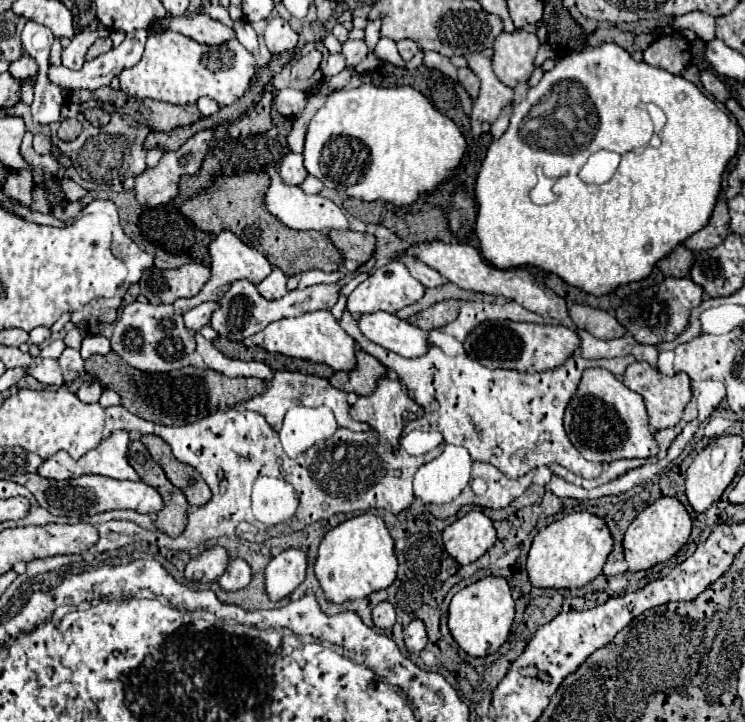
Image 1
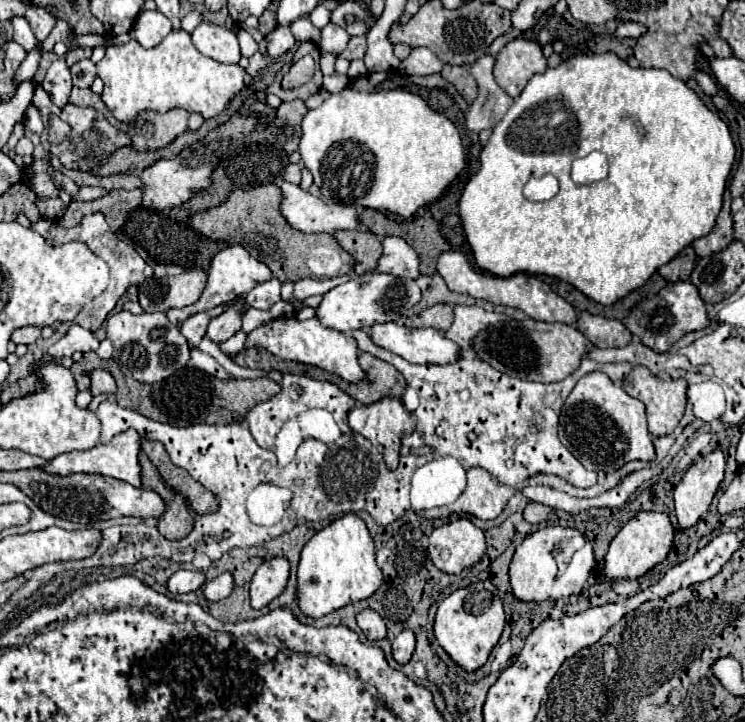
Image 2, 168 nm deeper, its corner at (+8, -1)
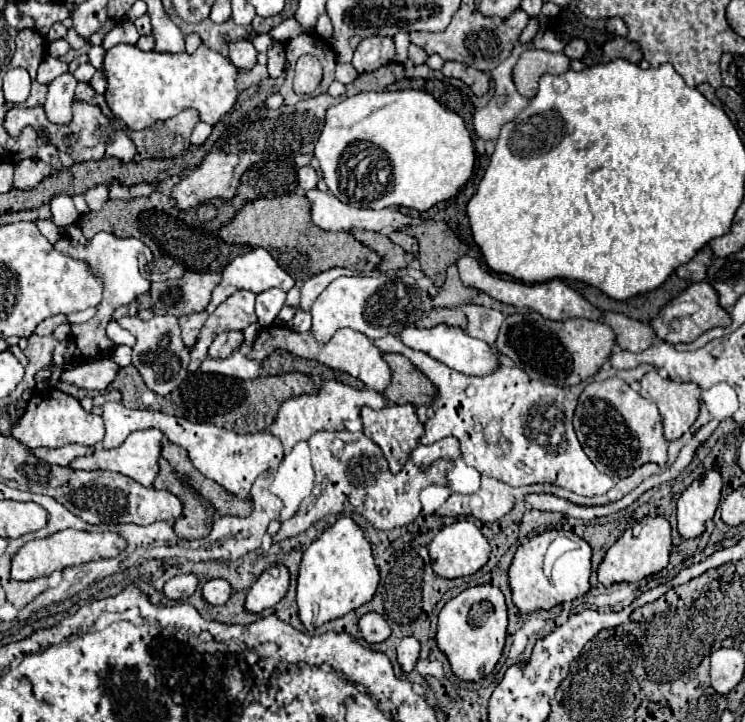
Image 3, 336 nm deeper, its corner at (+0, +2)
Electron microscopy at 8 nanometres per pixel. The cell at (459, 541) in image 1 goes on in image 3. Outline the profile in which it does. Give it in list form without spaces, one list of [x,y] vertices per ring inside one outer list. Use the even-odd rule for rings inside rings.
[[[457,520],[445,528],[439,530],[439,534],[429,544],[429,556],[431,556],[431,568],[441,578],[461,578],[475,574],[479,568],[483,568],[489,560],[491,546],[487,538],[481,534],[481,530],[471,520]]]

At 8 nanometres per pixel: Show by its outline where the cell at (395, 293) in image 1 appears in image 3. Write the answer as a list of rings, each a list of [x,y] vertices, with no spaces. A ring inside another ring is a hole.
[[[381,272],[379,276],[343,276],[331,282],[319,298],[311,306],[313,314],[313,334],[319,342],[327,342],[335,330],[339,328],[353,328],[367,338],[375,340],[381,336],[399,334],[405,326],[415,324],[421,314],[431,308],[429,304],[429,294],[417,286],[413,278],[407,276],[397,276],[397,274],[385,274]]]

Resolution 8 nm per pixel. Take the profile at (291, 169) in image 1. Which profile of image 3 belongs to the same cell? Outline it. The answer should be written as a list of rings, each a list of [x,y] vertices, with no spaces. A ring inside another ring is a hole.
[[[311,166],[299,168],[297,178],[299,178],[299,186],[301,186],[303,190],[311,190],[311,188],[315,188],[315,184],[317,184],[317,172],[315,172]]]

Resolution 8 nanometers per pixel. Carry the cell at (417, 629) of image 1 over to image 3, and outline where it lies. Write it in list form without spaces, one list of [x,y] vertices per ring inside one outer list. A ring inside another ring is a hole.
[[[407,636],[407,638],[401,638],[399,640],[399,646],[397,646],[397,658],[399,658],[399,664],[403,668],[403,672],[411,672],[415,668],[415,662],[419,658],[419,640],[413,638],[413,636]]]

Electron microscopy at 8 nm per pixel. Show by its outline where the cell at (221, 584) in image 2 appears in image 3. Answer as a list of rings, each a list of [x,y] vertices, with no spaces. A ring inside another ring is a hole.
[[[209,580],[203,586],[203,598],[209,604],[225,604],[231,598],[231,584],[227,580]]]

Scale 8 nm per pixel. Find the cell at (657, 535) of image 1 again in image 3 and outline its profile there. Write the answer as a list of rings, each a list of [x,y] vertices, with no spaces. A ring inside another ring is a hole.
[[[645,516],[641,520],[643,528],[639,536],[633,536],[625,530],[625,534],[607,550],[597,574],[599,582],[611,586],[615,582],[639,582],[645,576],[661,572],[669,564],[671,554],[671,524],[663,516]]]

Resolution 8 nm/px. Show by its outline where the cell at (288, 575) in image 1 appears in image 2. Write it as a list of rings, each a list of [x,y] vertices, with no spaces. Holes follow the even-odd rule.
[[[273,557],[265,561],[251,579],[251,607],[263,609],[267,607],[275,597],[279,597],[285,591],[289,579],[289,561],[283,557]]]

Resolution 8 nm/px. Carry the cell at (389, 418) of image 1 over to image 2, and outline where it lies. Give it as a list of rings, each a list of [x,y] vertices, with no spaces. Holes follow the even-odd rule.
[[[385,397],[377,403],[371,403],[371,405],[353,407],[349,411],[349,427],[353,429],[353,433],[367,437],[377,447],[377,451],[383,455],[383,459],[387,463],[387,469],[397,469],[401,439],[403,439],[403,435],[409,435],[415,431],[415,419],[403,407],[402,401],[395,399],[395,397]]]

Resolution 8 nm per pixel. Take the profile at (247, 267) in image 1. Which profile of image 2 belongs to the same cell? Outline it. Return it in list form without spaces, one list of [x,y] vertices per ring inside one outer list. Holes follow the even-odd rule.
[[[229,245],[229,247],[225,247],[223,251],[219,251],[219,253],[213,257],[213,261],[211,261],[211,271],[209,271],[209,281],[207,281],[207,287],[205,287],[203,295],[199,297],[199,301],[193,303],[193,305],[189,305],[189,307],[171,309],[171,311],[167,313],[167,317],[169,317],[169,321],[171,321],[173,325],[179,327],[187,317],[191,317],[191,315],[195,315],[195,313],[201,313],[201,311],[207,311],[207,309],[213,309],[213,307],[221,305],[221,303],[233,301],[235,297],[241,297],[241,295],[249,293],[255,285],[259,285],[259,283],[263,283],[263,281],[269,281],[269,279],[273,279],[273,275],[271,275],[271,271],[269,271],[269,267],[267,267],[265,263],[253,259],[253,257],[249,255],[249,251],[243,249],[241,245]]]

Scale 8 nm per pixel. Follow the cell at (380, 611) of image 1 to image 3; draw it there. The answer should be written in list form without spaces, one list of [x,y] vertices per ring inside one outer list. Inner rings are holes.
[[[369,612],[365,616],[361,616],[359,620],[359,628],[361,628],[361,634],[367,642],[375,644],[375,642],[383,642],[391,636],[391,628],[387,624],[387,620],[377,614],[377,612]]]

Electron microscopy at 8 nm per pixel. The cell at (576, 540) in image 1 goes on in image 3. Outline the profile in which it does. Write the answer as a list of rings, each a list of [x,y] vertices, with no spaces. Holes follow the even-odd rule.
[[[547,530],[539,536],[533,536],[531,540],[523,542],[517,552],[515,552],[515,558],[513,558],[513,564],[509,568],[509,586],[511,586],[511,592],[513,592],[513,604],[521,610],[521,612],[533,612],[533,610],[539,610],[539,608],[553,608],[561,602],[571,602],[573,598],[579,598],[583,594],[589,592],[589,576],[591,576],[591,546],[579,538],[575,534],[575,574],[573,574],[573,580],[571,584],[557,584],[557,582],[551,582],[545,572],[543,572],[543,560],[545,560],[545,554],[547,554],[547,548],[549,544],[561,536],[559,530]]]

